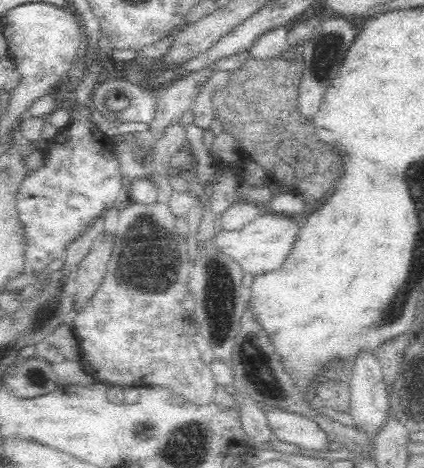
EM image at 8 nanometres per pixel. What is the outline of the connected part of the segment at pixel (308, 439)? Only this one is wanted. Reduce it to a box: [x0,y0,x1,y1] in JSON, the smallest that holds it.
[266,408,330,452]

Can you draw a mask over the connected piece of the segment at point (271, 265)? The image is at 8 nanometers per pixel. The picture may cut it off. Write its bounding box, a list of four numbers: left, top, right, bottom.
[216,210,302,274]

